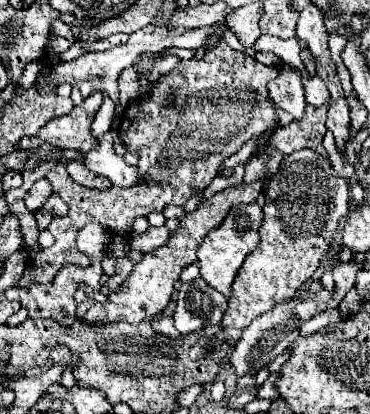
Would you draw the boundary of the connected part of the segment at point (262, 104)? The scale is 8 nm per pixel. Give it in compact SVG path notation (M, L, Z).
M218 42L202 60L180 60L172 72L152 86L146 98L130 102L122 112L118 130L126 148L140 156L140 172L152 174L156 182L152 182L152 186L130 186L124 190L116 186L92 190L72 182L64 164L54 166L46 178L52 184L52 192L68 204L68 214L52 218L48 230L54 236L54 244L40 250L40 254L28 256L16 288L50 284L64 264L88 268L92 260L76 248L78 230L88 222L102 224L110 234L124 238L132 232L132 222L138 216L162 212L168 204L184 206L190 196L202 192L218 174L218 166L224 158L236 154L250 138L278 128L278 116L266 88L278 72L276 66L260 64L252 56L248 58L244 52L232 50L226 42Z

